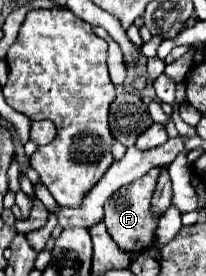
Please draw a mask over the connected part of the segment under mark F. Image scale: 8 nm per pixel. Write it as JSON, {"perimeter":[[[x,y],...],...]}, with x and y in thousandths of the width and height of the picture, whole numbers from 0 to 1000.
{"perimeter":[[[733,612],[684,649],[558,692],[549,714],[510,736],[510,793],[500,801],[519,815],[519,844],[568,880],[568,895],[607,917],[694,917],[733,888],[752,888],[752,830],[762,830],[772,779],[733,772],[733,714],[762,678],[762,641],[772,641],[772,612]]]}

